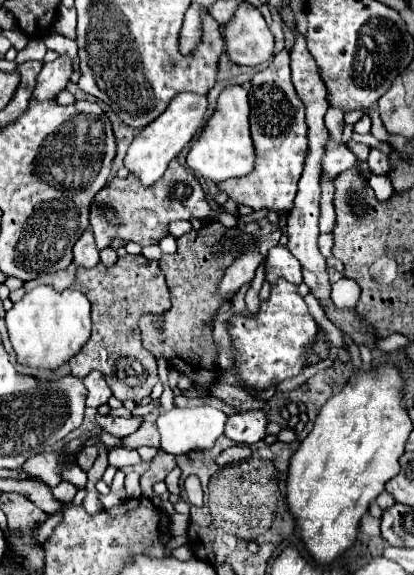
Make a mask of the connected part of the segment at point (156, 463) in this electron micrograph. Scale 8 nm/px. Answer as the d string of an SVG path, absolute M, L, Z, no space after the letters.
M159 449L159 453L155 455L155 459L151 461L151 467L141 475L141 491L145 497L153 499L153 483L157 481L163 481L167 477L167 473L177 465L175 461L175 455L167 455L163 453L163 449Z

